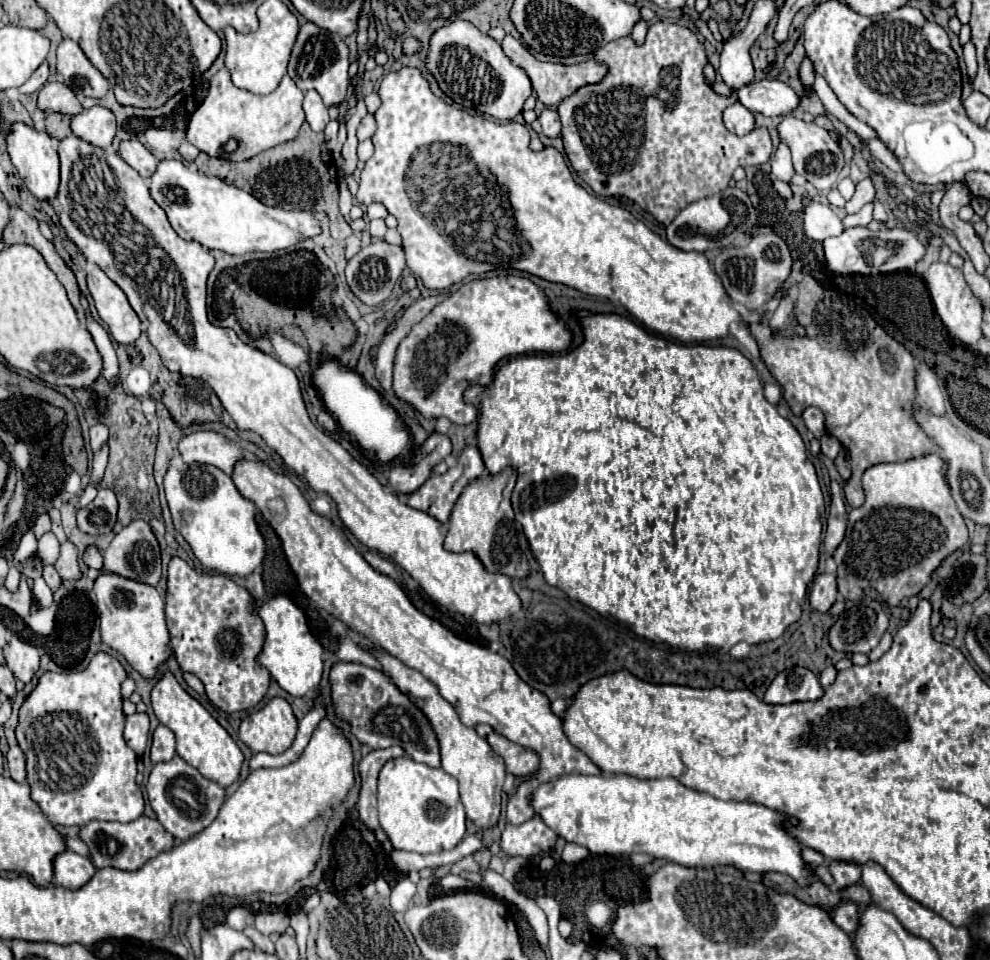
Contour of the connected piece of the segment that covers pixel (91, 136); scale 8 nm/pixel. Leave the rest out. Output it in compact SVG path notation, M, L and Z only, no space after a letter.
M95 105L73 117L71 131L75 137L79 137L83 141L87 141L95 147L107 149L113 143L117 125L115 125L113 113L107 107Z

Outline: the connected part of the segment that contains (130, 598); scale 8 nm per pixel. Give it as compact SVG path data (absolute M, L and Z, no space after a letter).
M113 573L101 575L94 582L94 605L99 615L101 640L111 649L119 651L125 661L141 673L145 679L153 679L157 669L173 657L169 643L169 629L165 623L165 603L159 591L151 585L137 581L125 581L125 577L113 577Z

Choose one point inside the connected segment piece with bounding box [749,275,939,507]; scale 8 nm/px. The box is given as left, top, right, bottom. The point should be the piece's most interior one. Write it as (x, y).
(864, 381)

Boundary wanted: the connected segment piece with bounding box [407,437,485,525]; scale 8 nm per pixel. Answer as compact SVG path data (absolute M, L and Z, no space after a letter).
M471 437L471 439L467 441L467 445L465 445L465 449L461 451L459 459L457 459L457 465L455 465L455 467L449 467L447 473L443 473L443 475L431 475L431 477L425 481L423 487L419 487L415 493L411 493L411 495L407 497L407 505L413 507L413 509L419 509L419 511L423 511L423 513L429 513L431 517L435 517L437 521L441 521L443 525L447 525L451 507L453 507L453 503L457 501L457 497L461 495L463 487L465 487L469 481L473 481L475 477L483 475L483 471L485 471L485 465L483 465L483 459L481 459L477 441Z

